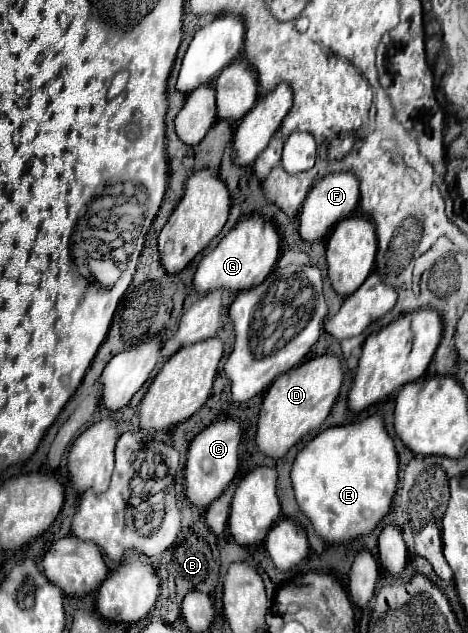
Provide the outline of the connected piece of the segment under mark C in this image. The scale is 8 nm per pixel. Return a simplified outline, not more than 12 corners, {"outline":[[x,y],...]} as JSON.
{"outline":[[221,419],[189,445],[185,493],[205,509],[239,469],[241,421]]}

